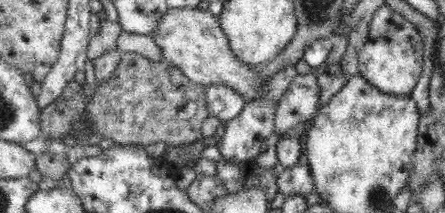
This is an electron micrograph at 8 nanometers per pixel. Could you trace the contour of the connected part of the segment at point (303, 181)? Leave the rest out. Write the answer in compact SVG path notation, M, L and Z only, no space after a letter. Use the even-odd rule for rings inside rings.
M304 148L301 152L302 164L296 163L296 166L287 168L277 178L277 187L284 197L288 196L306 196L314 190L314 177L308 165L308 151Z

